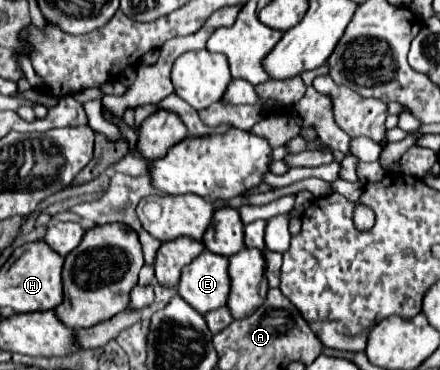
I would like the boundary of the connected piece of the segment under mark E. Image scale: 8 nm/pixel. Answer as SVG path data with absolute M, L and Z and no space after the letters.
M204 250L196 260L184 266L178 282L178 294L192 308L206 314L214 308L226 306L228 286L228 258Z

